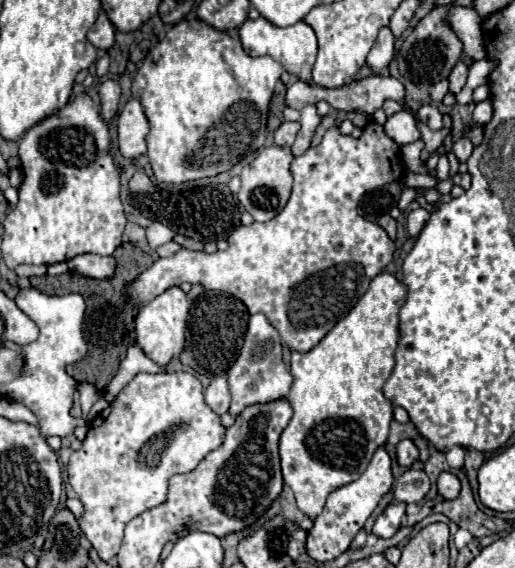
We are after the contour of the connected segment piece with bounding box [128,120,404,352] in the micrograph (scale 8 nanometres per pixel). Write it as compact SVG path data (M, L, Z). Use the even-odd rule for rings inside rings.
M374 120L364 126L360 138L346 136L338 130L338 126L332 126L316 148L294 158L290 168L294 176L292 196L276 218L236 228L228 236L230 246L224 252L206 254L182 248L174 256L158 258L128 286L128 298L144 306L164 290L180 286L182 282L202 284L206 290L228 292L240 298L250 314L266 314L268 322L280 332L284 344L298 352L310 352L356 306L372 278L378 276L394 256L394 242L388 238L386 230L358 214L358 202L366 192L382 188L404 176L398 152L400 146L386 134L384 126ZM302 282L308 282L308 288L296 288Z

